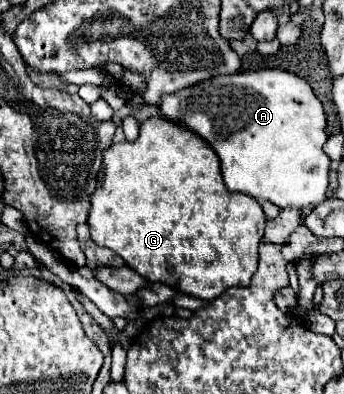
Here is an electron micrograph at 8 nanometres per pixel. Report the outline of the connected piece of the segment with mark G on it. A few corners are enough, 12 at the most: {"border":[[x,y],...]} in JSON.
{"border":[[197,135],[105,149],[87,225],[147,281],[247,287],[265,215]]}

